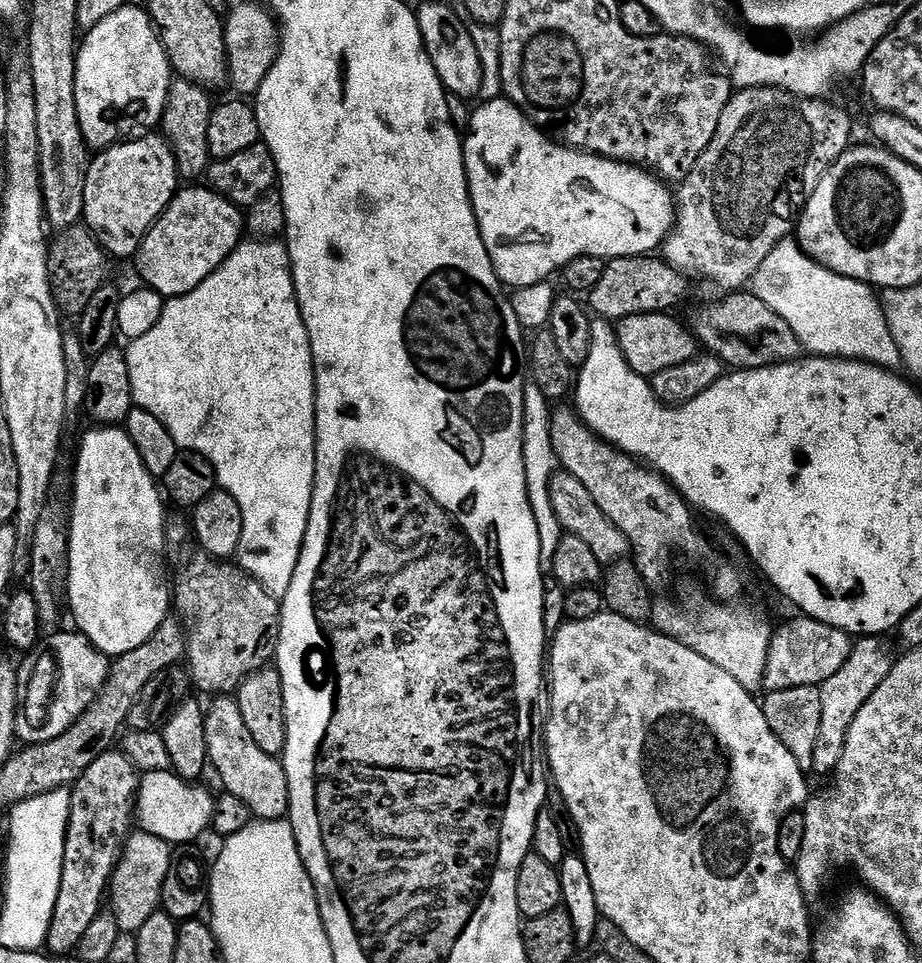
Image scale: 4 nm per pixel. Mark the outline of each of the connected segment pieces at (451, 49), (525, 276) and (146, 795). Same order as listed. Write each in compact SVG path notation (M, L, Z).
M424 4L416 12L416 20L420 24L424 49L428 51L430 62L434 62L434 70L438 70L438 78L453 97L468 100L478 95L484 84L484 64L471 30L464 25L465 17L457 12L448 4Z
M492 100L472 116L472 133L464 140L468 193L472 195L472 209L476 211L480 237L490 254L492 269L500 283L509 289L545 283L552 278L548 276L566 269L579 256L597 256L607 262L623 256L655 253L674 227L673 193L668 193L655 175L623 162L612 162L607 165L612 188L604 184L595 192L590 185L579 184L576 180L590 179L592 172L606 167L605 161L560 144L547 140L524 117L523 110L515 108L508 100Z
M148 770L139 781L138 824L143 831L168 844L179 846L196 840L204 831L211 829L216 814L216 800L204 788L180 779L171 771Z

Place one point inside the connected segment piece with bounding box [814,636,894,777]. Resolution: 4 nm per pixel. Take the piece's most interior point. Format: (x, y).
(870, 662)

